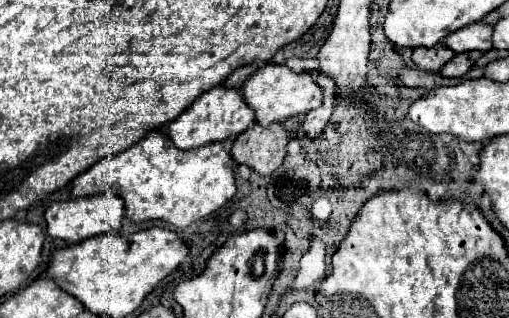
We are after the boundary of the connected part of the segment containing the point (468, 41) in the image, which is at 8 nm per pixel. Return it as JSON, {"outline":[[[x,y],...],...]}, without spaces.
{"outline":[[[477,22],[473,26],[465,26],[465,28],[449,34],[445,38],[445,46],[449,46],[457,54],[471,52],[471,50],[487,52],[487,50],[493,48],[491,36],[493,36],[493,26]]]}

